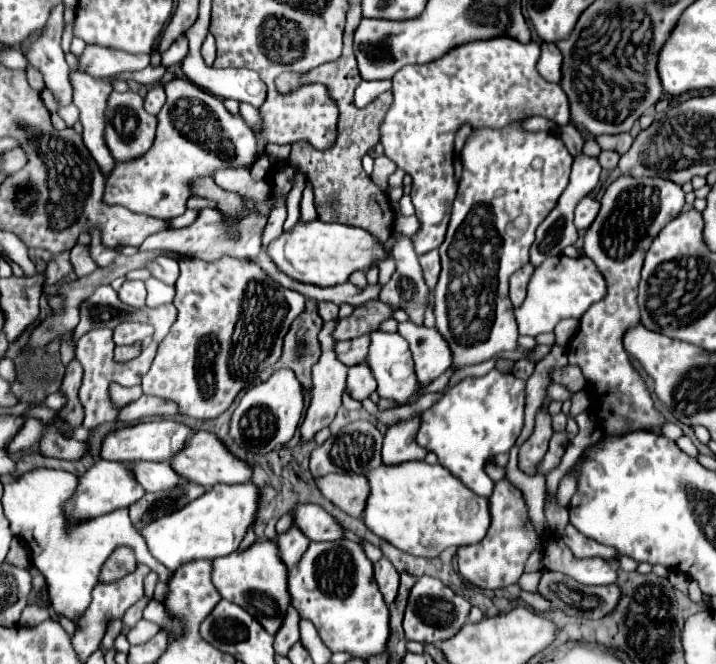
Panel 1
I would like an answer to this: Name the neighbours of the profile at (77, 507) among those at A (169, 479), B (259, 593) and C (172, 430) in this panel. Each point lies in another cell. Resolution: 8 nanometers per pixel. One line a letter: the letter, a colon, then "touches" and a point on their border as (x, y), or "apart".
A: touches (137, 480)
B: apart
C: touches (116, 461)

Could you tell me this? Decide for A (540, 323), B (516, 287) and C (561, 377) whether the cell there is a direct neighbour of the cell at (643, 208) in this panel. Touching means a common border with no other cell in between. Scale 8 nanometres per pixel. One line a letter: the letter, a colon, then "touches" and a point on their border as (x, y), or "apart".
A: touches (605, 284)
B: apart
C: touches (580, 370)

